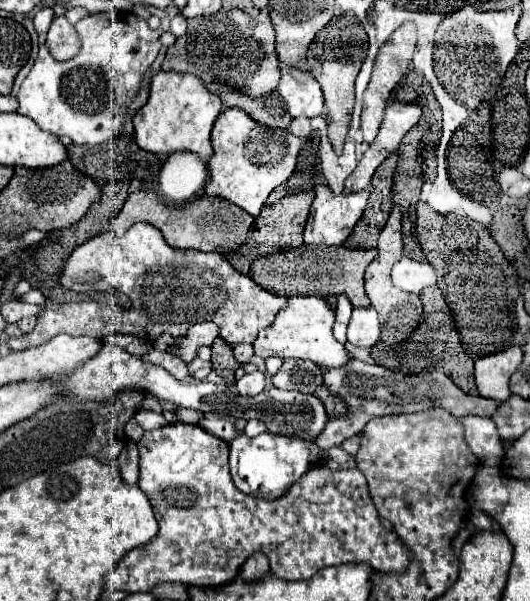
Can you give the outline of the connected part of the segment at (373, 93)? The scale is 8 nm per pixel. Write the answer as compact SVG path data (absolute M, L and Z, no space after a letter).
M403 27L397 29L385 43L383 47L379 49L377 53L377 61L375 61L375 69L373 69L373 77L365 89L365 95L363 95L363 113L361 113L361 131L363 131L363 137L367 141L373 141L377 137L377 131L379 131L379 125L383 121L383 107L387 105L389 101L389 93L395 89L395 85L399 83L399 79L405 75L411 59L413 59L413 51L415 51L415 37L407 37Z

